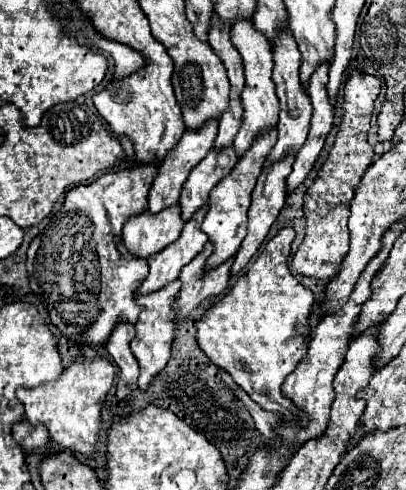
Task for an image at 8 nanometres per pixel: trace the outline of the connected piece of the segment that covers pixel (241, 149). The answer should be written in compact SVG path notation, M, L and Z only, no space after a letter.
M243 19L243 23L235 23L231 27L231 43L243 57L243 67L245 67L245 87L241 91L241 103L243 103L243 123L241 129L233 141L233 147L237 155L241 157L249 145L269 127L275 127L279 121L279 99L275 93L275 83L271 79L271 69L273 69L273 55L271 55L271 43L267 37L255 29L251 19Z

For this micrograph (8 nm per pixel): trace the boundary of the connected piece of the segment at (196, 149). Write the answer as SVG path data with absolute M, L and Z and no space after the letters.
M207 123L207 127L203 127L203 131L185 131L183 133L183 139L179 139L179 143L175 145L175 151L171 151L171 155L167 155L167 159L159 165L159 173L153 181L151 191L149 191L149 211L151 213L159 213L165 207L171 207L171 205L179 203L179 193L181 193L181 187L183 187L189 171L213 147L215 135L217 135L217 123Z

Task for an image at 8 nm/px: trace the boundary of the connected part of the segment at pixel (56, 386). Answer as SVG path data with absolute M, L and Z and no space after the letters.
M95 355L95 357L75 357L63 369L63 375L51 383L43 383L39 387L27 389L19 387L17 397L25 407L25 419L31 425L43 423L49 429L53 441L57 441L63 449L79 451L87 457L95 453L99 425L101 425L101 405L105 401L107 391L115 379L115 367L109 359Z

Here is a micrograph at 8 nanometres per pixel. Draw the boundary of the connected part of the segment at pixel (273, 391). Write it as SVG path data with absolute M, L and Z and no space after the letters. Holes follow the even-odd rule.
M291 227L281 229L273 239L269 239L263 253L249 267L247 275L239 277L229 293L203 313L201 323L197 325L197 343L201 351L217 367L227 371L257 405L287 419L301 417L303 421L299 425L303 425L307 423L307 417L281 395L283 379L307 353L307 315L315 303L313 293L289 271L287 259L293 239L295 231ZM295 331L299 335L293 335ZM241 361L245 361L255 375L245 375Z

